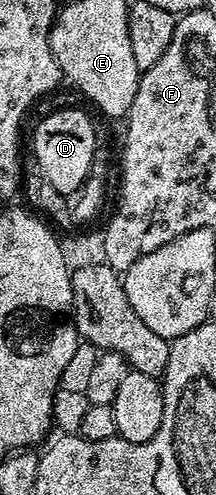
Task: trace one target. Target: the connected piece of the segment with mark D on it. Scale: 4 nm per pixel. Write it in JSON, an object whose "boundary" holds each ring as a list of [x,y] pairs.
{"boundary":[[[62,108],[59,112],[50,112],[34,128],[32,158],[38,163],[44,178],[52,182],[62,198],[74,192],[89,177],[93,152],[98,144],[95,129],[96,124],[90,121],[89,114],[78,108]]]}

